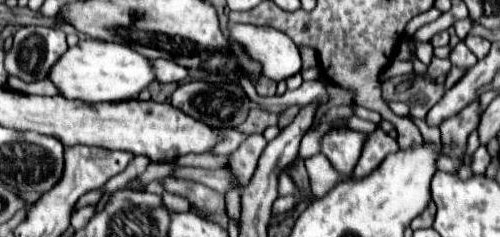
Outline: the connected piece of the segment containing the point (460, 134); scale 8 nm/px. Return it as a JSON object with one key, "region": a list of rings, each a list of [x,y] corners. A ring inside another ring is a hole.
{"region":[[[473,100],[471,104],[467,104],[467,108],[463,108],[463,112],[447,118],[441,124],[441,142],[445,144],[447,156],[465,154],[467,136],[471,134],[471,130],[475,130],[479,126],[479,120],[481,120],[481,104],[479,104],[479,100]],[[451,144],[455,144],[457,148],[449,148]]]}

